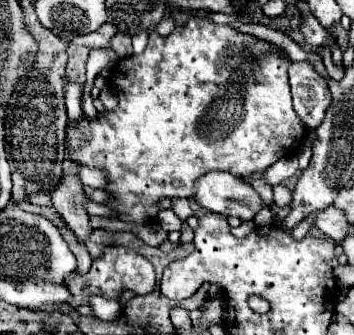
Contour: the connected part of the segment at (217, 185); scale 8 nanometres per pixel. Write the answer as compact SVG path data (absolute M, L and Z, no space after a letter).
M209 172L197 180L197 192L193 196L197 204L209 212L223 216L237 216L241 220L253 220L265 206L261 196L243 178L229 172Z

